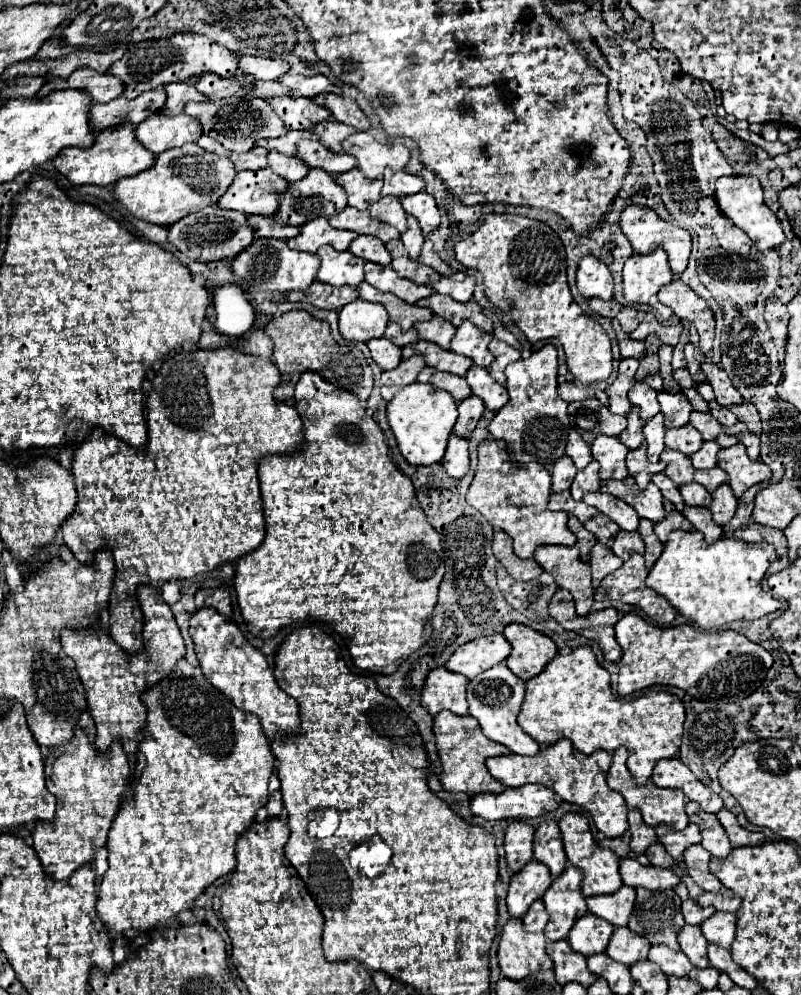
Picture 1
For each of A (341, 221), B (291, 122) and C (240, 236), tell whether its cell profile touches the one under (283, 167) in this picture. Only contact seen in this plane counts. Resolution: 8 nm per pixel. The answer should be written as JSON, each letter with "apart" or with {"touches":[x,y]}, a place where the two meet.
{"A":"apart","B":"apart","C":"apart"}

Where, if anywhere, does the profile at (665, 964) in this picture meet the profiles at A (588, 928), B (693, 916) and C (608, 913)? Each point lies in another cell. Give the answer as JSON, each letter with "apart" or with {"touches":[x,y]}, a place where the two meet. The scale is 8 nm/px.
{"A":"apart","B":"apart","C":"apart"}

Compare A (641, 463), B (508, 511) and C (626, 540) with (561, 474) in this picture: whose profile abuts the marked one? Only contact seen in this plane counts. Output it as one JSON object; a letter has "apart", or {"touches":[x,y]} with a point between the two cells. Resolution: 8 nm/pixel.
{"A":"apart","B":{"touches":[550,482]},"C":"apart"}

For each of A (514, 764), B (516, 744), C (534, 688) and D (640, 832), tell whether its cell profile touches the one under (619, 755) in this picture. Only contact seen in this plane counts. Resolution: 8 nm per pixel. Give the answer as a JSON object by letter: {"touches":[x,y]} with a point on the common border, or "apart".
{"A":{"touches":[613,788]},"B":"apart","C":{"touches":[627,766]},"D":{"touches":[641,817]}}

